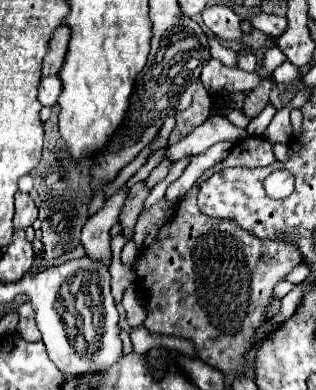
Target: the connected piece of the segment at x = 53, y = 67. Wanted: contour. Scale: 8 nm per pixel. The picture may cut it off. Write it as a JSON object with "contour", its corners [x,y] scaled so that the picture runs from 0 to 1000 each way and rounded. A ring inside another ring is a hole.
{"contour":[[[212,62],[187,67],[187,77],[174,77],[174,87],[161,92],[155,133],[136,159],[136,195],[187,190],[199,154],[212,144],[212,128],[218,128],[218,103],[225,103],[225,72]]]}

